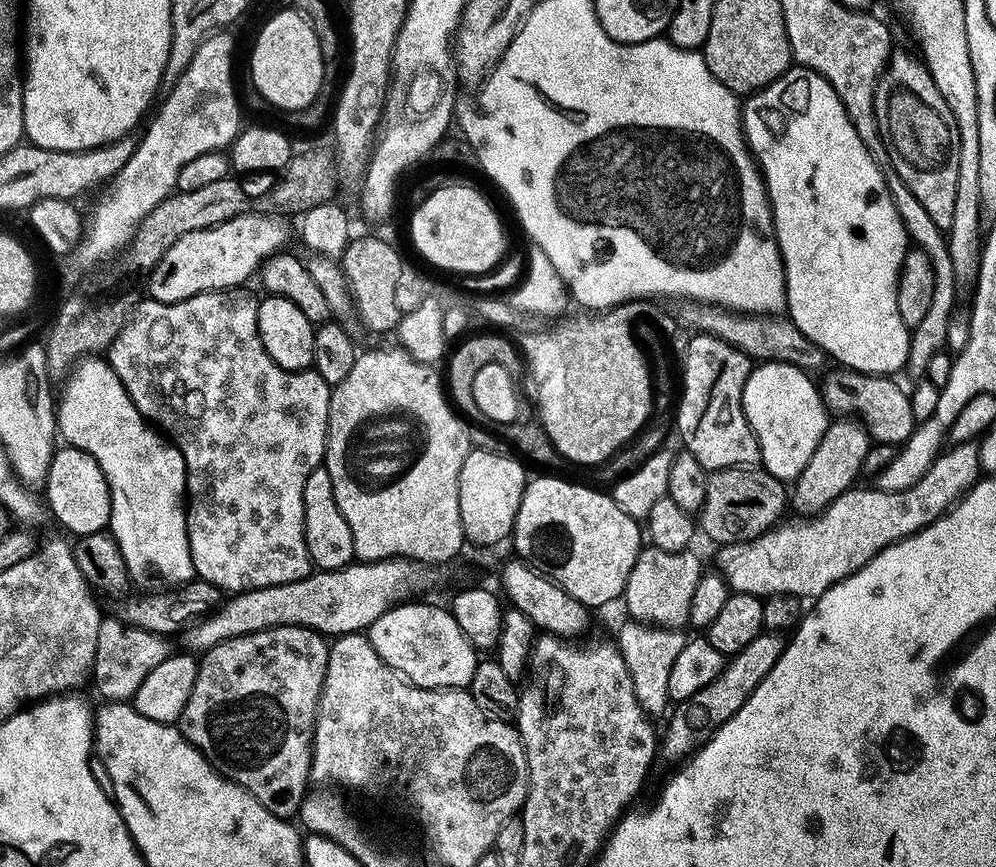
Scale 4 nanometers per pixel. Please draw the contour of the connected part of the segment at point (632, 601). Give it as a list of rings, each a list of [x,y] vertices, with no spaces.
[[[653,546],[641,547],[634,570],[630,570],[630,578],[626,578],[622,604],[628,607],[627,615],[642,624],[673,630],[685,629],[689,625],[690,602],[694,599],[694,590],[701,575],[700,560],[692,550],[671,553]]]

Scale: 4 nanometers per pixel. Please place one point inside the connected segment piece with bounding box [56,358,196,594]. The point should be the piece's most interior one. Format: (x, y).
(146, 474)

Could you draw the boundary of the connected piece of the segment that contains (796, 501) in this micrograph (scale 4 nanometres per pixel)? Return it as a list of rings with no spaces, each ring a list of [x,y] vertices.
[[[836,418],[829,423],[828,429],[822,434],[822,442],[818,442],[818,450],[810,454],[810,462],[801,470],[799,476],[794,481],[794,487],[790,492],[790,504],[797,508],[799,515],[804,518],[811,518],[824,509],[830,507],[837,498],[839,498],[849,488],[857,483],[860,471],[864,468],[864,459],[868,456],[868,444],[870,437],[868,431],[864,429],[863,424],[856,418]]]

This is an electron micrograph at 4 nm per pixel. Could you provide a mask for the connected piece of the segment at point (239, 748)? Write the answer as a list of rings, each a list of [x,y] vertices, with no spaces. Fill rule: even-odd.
[[[278,626],[277,628],[258,630],[254,634],[230,638],[226,642],[208,649],[199,657],[200,669],[196,675],[194,690],[190,692],[190,702],[186,702],[186,710],[180,715],[178,721],[178,727],[184,733],[185,738],[213,764],[218,772],[223,774],[227,780],[232,780],[238,786],[246,789],[254,799],[262,802],[262,806],[266,806],[266,810],[270,810],[270,814],[275,816],[295,817],[310,792],[312,735],[316,729],[316,714],[320,710],[320,695],[324,689],[329,647],[329,641],[321,633],[298,626]]]

